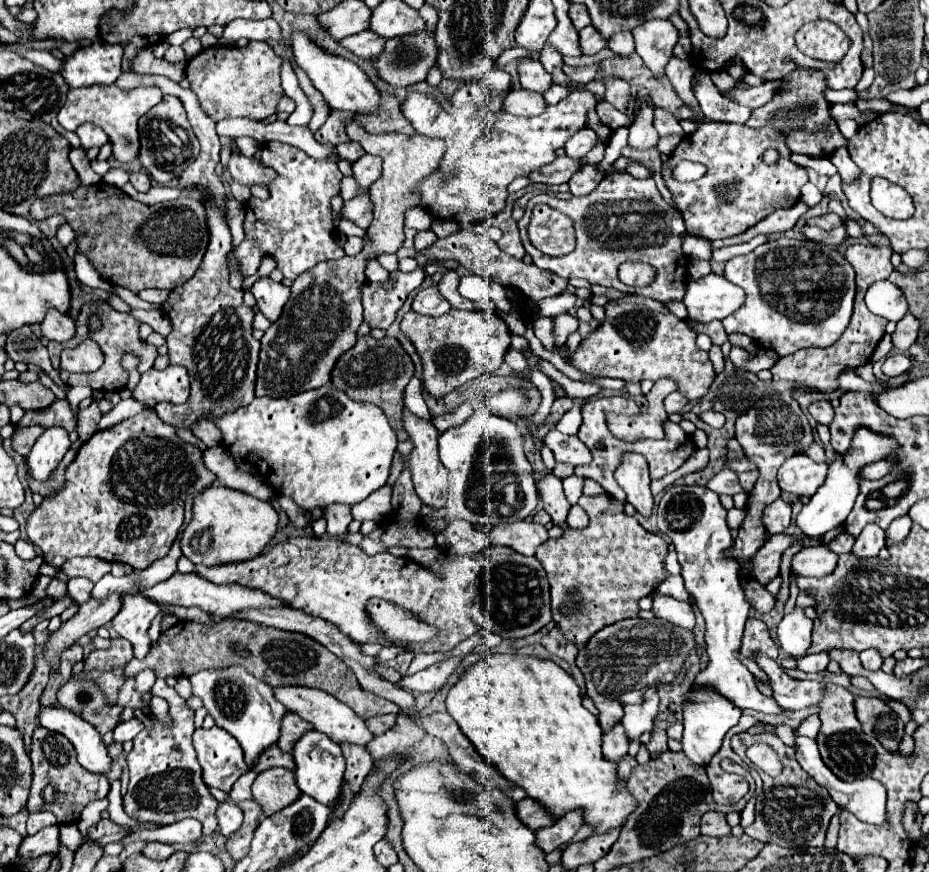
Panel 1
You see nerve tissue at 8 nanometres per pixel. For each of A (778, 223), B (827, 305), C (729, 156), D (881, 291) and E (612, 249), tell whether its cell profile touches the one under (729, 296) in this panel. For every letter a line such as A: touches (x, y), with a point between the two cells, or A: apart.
A: apart
B: touches (741, 288)
C: apart
D: apart
E: touches (685, 290)

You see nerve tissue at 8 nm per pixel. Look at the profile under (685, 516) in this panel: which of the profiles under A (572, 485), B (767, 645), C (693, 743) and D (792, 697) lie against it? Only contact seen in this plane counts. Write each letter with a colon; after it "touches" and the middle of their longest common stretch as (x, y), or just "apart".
A: apart
B: touches (742, 632)
C: touches (720, 693)
D: touches (779, 704)

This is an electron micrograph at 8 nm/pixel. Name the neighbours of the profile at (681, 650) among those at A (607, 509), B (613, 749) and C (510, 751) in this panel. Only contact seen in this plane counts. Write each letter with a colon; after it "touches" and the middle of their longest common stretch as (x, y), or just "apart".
A: touches (606, 626)
B: touches (612, 726)
C: touches (599, 724)

